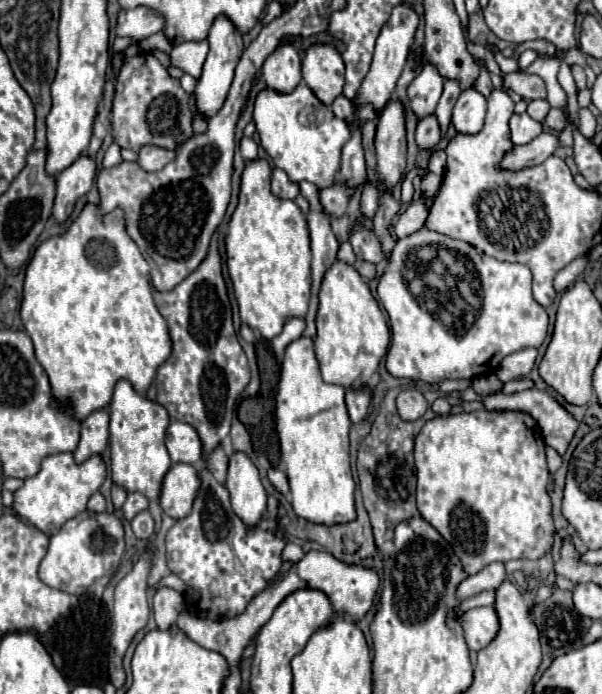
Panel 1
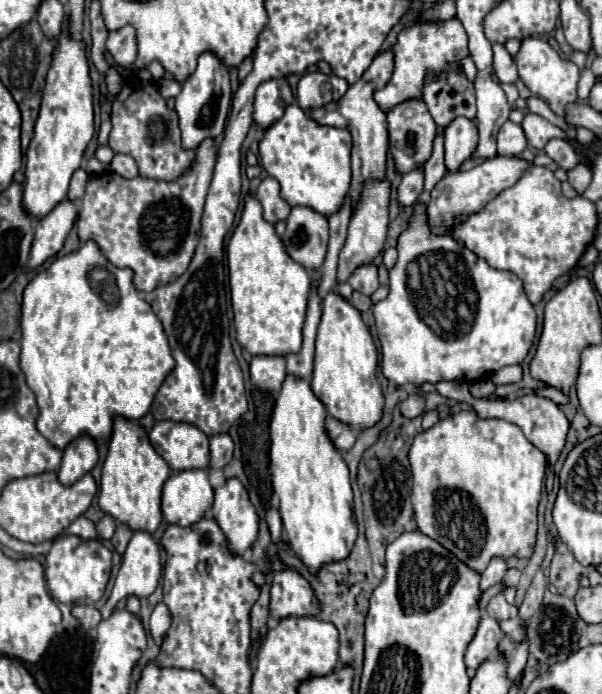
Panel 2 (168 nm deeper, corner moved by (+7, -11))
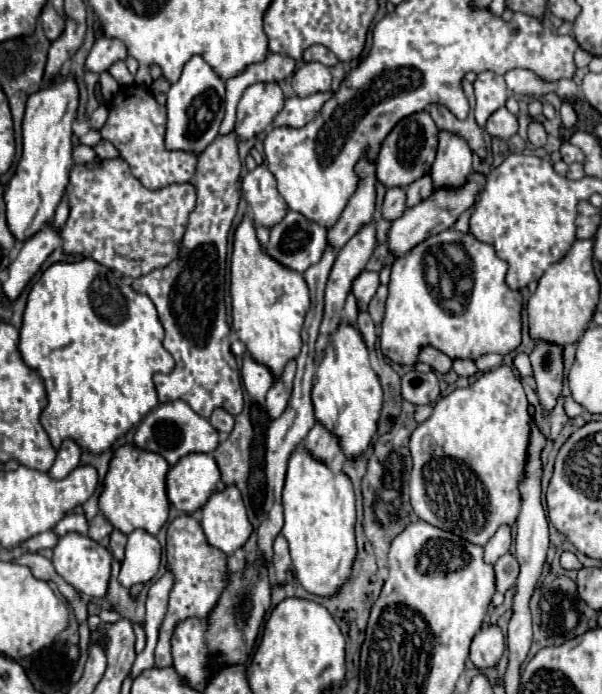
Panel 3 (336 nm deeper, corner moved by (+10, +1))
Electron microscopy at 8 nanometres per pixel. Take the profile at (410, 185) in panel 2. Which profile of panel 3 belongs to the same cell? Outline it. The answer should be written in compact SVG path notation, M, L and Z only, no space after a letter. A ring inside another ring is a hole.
M398 186L388 188L386 198L384 198L384 204L382 204L384 218L396 220L396 218L402 216L404 208L406 208L406 190L404 188L398 188Z

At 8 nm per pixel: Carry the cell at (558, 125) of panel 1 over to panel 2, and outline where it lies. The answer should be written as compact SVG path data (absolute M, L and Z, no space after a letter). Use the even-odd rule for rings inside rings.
M559 138L549 140L545 146L545 152L567 172L579 164L579 156L575 154L575 150L565 140L559 140Z

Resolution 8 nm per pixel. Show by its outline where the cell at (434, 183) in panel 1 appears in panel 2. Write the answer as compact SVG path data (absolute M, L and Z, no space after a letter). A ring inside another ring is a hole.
M415 206L415 214L409 222L409 228L401 234L399 244L397 244L397 264L393 266L393 270L389 272L389 296L373 306L373 314L375 314L375 324L377 324L377 334L379 334L379 342L381 342L381 370L385 374L385 378L393 384L415 384L421 386L423 382L431 382L437 384L439 380L481 380L491 376L495 370L503 368L503 366L513 366L513 364L521 364L523 358L527 356L533 338L535 338L535 326L537 326L537 316L533 310L533 304L527 300L527 294L523 290L521 280L505 270L495 270L491 268L483 258L475 256L469 248L465 248L463 244L459 244L457 240L453 240L451 236L435 236L429 232L427 228L427 214L425 214L425 206Z

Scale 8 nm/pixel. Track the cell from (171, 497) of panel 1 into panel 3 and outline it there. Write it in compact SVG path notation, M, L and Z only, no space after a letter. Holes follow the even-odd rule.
M188 454L168 470L168 500L180 512L192 514L200 510L220 480L218 466L208 454Z

